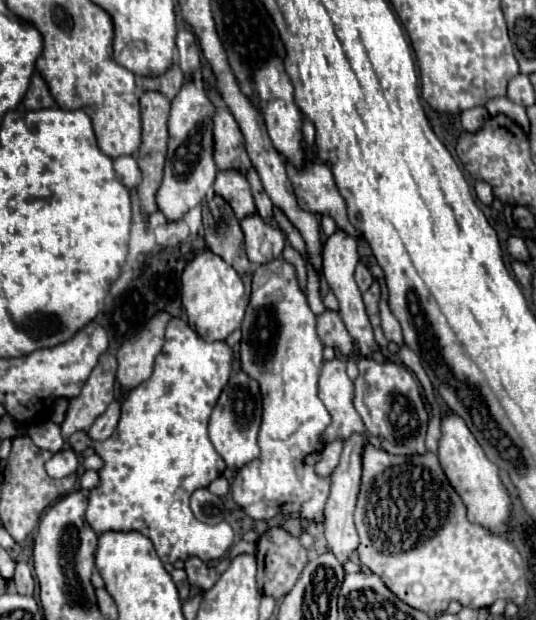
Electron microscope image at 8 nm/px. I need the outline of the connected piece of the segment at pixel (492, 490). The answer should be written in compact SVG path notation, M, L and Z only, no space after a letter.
M454 412L444 414L440 428L442 428L442 438L438 442L438 458L444 474L452 482L454 490L460 494L462 502L466 504L468 518L492 530L494 534L506 532L506 520L510 516L510 498L498 476L498 466L486 458L482 446L478 444L478 440L474 438L474 434L468 430L466 422L458 414Z

